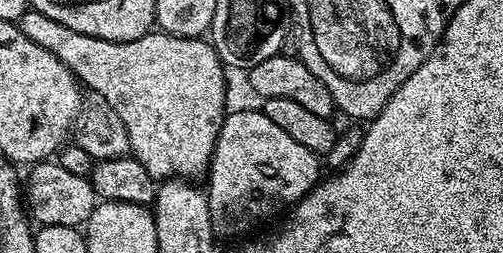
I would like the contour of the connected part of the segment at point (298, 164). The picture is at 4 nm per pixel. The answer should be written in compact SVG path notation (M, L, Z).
M261 110L254 112L231 111L222 123L218 141L214 147L214 157L210 160L208 181L210 188L205 189L206 201L210 207L210 217L215 233L222 236L238 236L249 228L257 226L261 220L270 220L277 212L285 213L303 200L320 179L318 173L319 157L308 146L300 146L280 126L275 126Z

